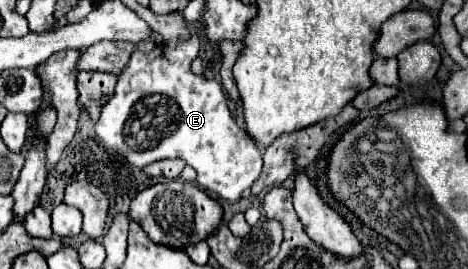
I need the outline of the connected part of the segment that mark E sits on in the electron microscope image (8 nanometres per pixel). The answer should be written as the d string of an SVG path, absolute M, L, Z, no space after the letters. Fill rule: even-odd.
M196 32L174 50L156 46L150 54L136 52L118 76L114 96L102 106L100 120L96 122L96 136L106 148L118 146L116 150L138 168L162 158L182 158L196 170L198 186L204 186L204 190L228 202L236 202L260 176L262 152L246 138L246 132L236 126L222 84L190 70L190 62L198 56L200 42L202 34ZM146 128L160 128L160 134L148 134Z

